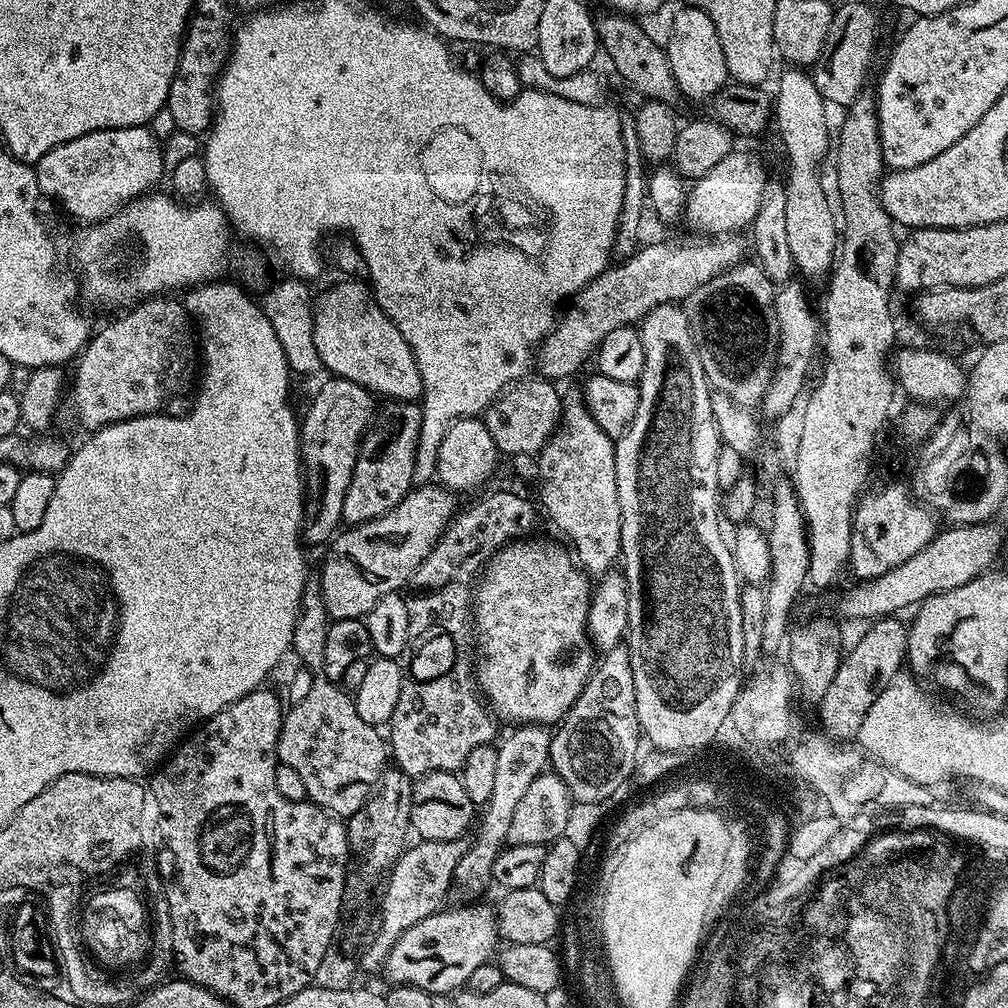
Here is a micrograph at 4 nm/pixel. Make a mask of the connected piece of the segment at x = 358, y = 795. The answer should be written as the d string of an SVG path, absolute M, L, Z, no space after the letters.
M323 679L312 681L310 694L302 702L291 705L283 713L280 732L276 736L274 756L279 763L290 766L296 771L306 786L308 800L331 812L337 818L347 818L367 802L386 767L390 752L386 740L380 737L381 729L370 722L362 722L358 715L355 699L337 681Z

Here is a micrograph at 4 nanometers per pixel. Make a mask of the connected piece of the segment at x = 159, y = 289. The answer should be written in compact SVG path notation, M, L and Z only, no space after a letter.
M153 190L146 196L139 196L138 199L125 204L115 216L108 216L105 220L97 220L89 223L88 228L76 240L76 268L80 271L78 275L78 292L88 304L93 304L96 308L101 308L104 312L112 312L108 314L116 314L121 310L131 310L153 298L163 297L165 294L172 294L175 288L184 288L183 290L191 290L197 286L204 286L209 282L216 282L221 279L220 276L228 268L228 263L232 260L232 236L234 237L233 229L228 223L227 216L224 215L219 204L215 202L181 202L177 197L171 194L163 196L160 190Z

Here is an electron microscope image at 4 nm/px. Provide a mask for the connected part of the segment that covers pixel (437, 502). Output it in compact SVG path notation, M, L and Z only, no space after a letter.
M416 486L405 494L398 506L394 506L386 514L370 522L345 527L327 545L328 553L324 556L324 565L321 566L318 575L321 596L329 617L332 620L359 620L367 617L369 610L383 596L391 592L400 592L407 585L416 567L430 554L440 535L446 531L452 517L456 515L456 496L455 491L443 486Z

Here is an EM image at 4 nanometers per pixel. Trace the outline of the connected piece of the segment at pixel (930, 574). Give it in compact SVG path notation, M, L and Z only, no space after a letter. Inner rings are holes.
M995 523L962 524L948 526L937 531L935 538L918 554L906 558L902 566L894 566L894 570L886 570L873 580L860 580L837 602L836 608L844 620L864 620L875 622L881 618L891 617L899 608L911 609L919 606L934 594L946 590L954 590L975 576L981 575L993 565L992 559L1004 544L1004 536L995 528ZM912 604L912 605L911 605Z

